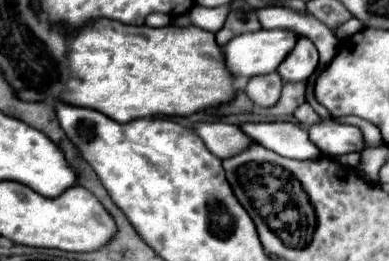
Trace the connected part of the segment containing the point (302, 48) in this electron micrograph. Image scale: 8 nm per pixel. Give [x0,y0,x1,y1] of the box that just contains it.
[277,35,319,81]

